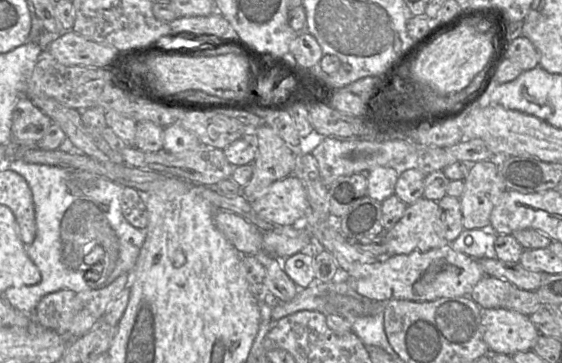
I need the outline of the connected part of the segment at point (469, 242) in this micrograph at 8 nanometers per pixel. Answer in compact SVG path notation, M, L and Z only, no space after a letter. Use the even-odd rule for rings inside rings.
M489 224L481 229L463 229L460 235L452 242L451 247L476 260L497 258L495 240L497 234Z

